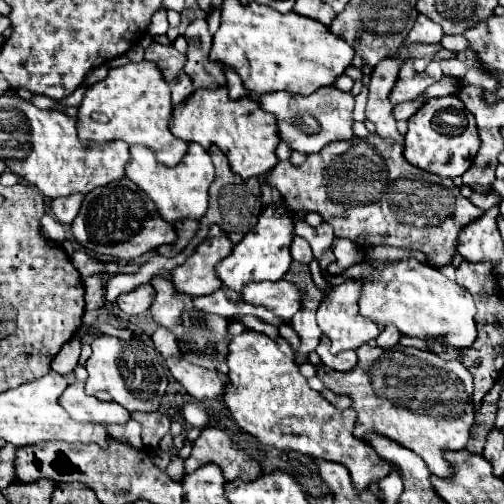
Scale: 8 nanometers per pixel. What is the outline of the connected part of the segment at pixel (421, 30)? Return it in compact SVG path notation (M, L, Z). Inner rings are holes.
M419 15L413 29L407 33L405 37L405 43L411 45L411 43L439 43L443 39L443 29L441 25L437 25L435 21L431 21L429 17L423 17Z

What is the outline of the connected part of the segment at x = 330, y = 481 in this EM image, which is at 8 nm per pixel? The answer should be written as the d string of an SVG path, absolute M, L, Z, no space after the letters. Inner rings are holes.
M319 461L317 463L319 469L319 477L327 487L353 487L349 481L349 473L345 473L347 469L339 463L327 463L327 461Z

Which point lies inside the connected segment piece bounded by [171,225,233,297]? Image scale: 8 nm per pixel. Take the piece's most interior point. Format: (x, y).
(196, 277)

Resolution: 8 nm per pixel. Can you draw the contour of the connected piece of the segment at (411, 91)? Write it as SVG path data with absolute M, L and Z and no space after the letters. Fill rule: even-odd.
M411 61L403 63L403 67L399 71L399 81L395 83L395 89L391 91L393 105L419 97L429 85L437 83L442 77L443 73L441 73L440 64L437 61L429 64L423 73L413 71Z

